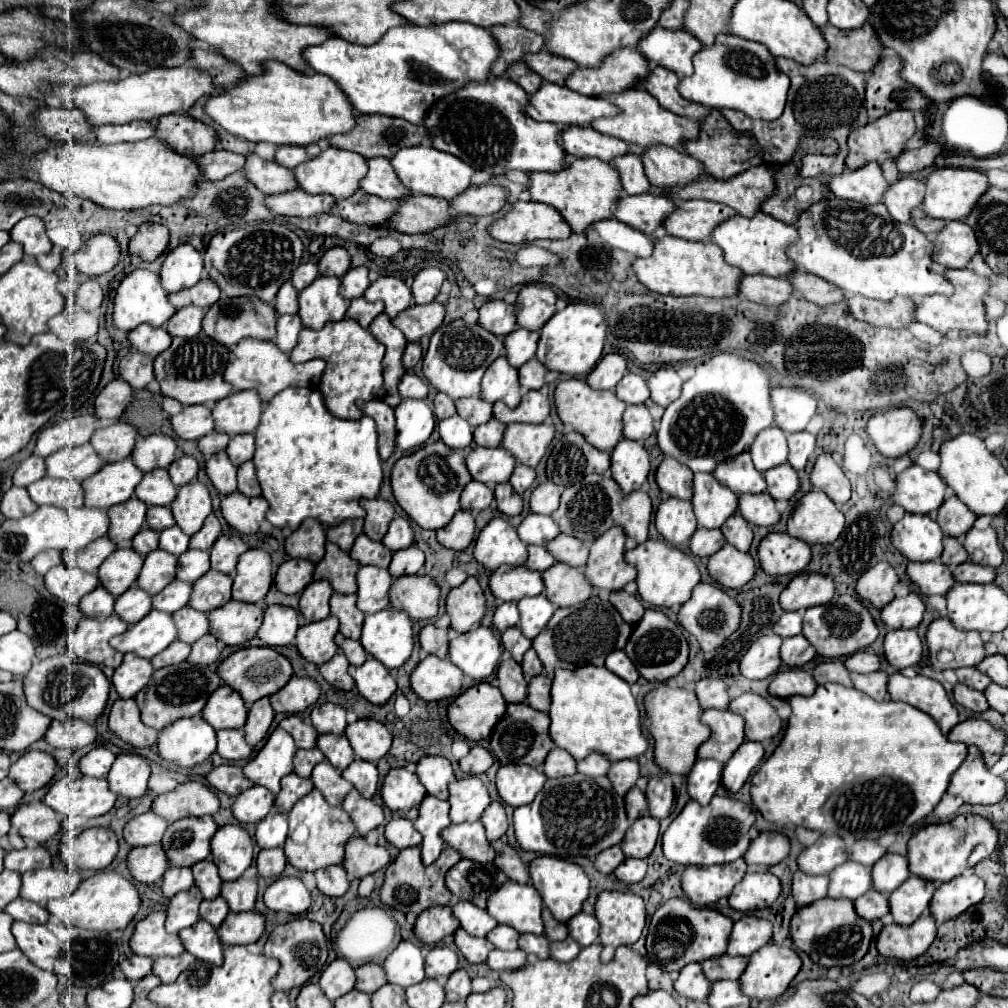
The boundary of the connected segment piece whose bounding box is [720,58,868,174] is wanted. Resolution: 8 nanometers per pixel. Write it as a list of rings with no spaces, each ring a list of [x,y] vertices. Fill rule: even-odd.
[[[776,58],[776,66],[778,66],[778,70],[788,74],[788,78],[792,80],[792,86],[790,86],[790,92],[788,92],[788,104],[784,108],[784,114],[778,120],[774,120],[774,122],[760,122],[760,120],[746,118],[742,112],[736,112],[736,110],[720,110],[722,116],[736,130],[744,130],[744,132],[754,134],[754,138],[758,140],[758,144],[762,148],[762,162],[764,164],[786,164],[792,158],[792,154],[796,152],[798,140],[802,136],[806,136],[806,134],[810,134],[810,136],[830,136],[840,146],[840,150],[836,154],[836,172],[830,172],[830,174],[842,172],[844,170],[844,158],[846,158],[846,152],[848,152],[846,150],[848,134],[852,132],[852,128],[864,126],[868,122],[866,108],[864,108],[864,80],[866,80],[866,74],[854,72],[850,68],[842,68],[842,66],[834,64],[834,62],[814,62],[814,64],[802,66],[802,64],[798,64],[796,60],[790,60],[790,58]]]

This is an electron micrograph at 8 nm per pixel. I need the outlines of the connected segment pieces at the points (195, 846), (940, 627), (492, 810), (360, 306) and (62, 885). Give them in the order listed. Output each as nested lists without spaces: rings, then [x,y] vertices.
[[[212,816],[182,818],[168,826],[162,846],[172,866],[192,866],[210,858],[210,840],[218,826]]]
[[[938,618],[930,624],[928,634],[930,664],[934,670],[978,666],[984,660],[984,642],[978,632],[958,630],[948,618]]]
[[[492,802],[492,804],[484,810],[480,822],[484,824],[484,828],[486,828],[486,838],[488,838],[490,842],[502,838],[502,836],[506,834],[506,830],[508,830],[508,818],[506,818],[504,806],[502,806],[500,802]]]
[[[356,298],[356,300],[350,302],[346,316],[348,316],[348,318],[354,318],[354,320],[360,322],[364,328],[368,328],[370,322],[372,322],[378,314],[382,314],[382,312],[384,312],[384,304],[382,304],[380,300],[368,302],[366,298]]]
[[[58,868],[32,870],[32,872],[22,874],[20,896],[36,904],[46,904],[52,898],[70,896],[78,888],[80,882],[82,878],[78,872],[68,872],[68,870],[58,870]]]

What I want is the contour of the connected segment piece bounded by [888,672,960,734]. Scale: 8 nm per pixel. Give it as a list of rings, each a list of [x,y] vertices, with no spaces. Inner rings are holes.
[[[896,672],[888,680],[888,692],[892,700],[908,702],[914,708],[930,714],[938,722],[942,734],[948,734],[960,722],[956,706],[948,700],[948,694],[938,680],[920,674],[908,678]]]

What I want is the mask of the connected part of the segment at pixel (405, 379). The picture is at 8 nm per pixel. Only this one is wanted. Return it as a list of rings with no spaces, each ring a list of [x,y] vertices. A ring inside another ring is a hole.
[[[406,372],[400,380],[398,390],[402,398],[426,398],[428,384],[422,378],[418,378],[414,372]]]

